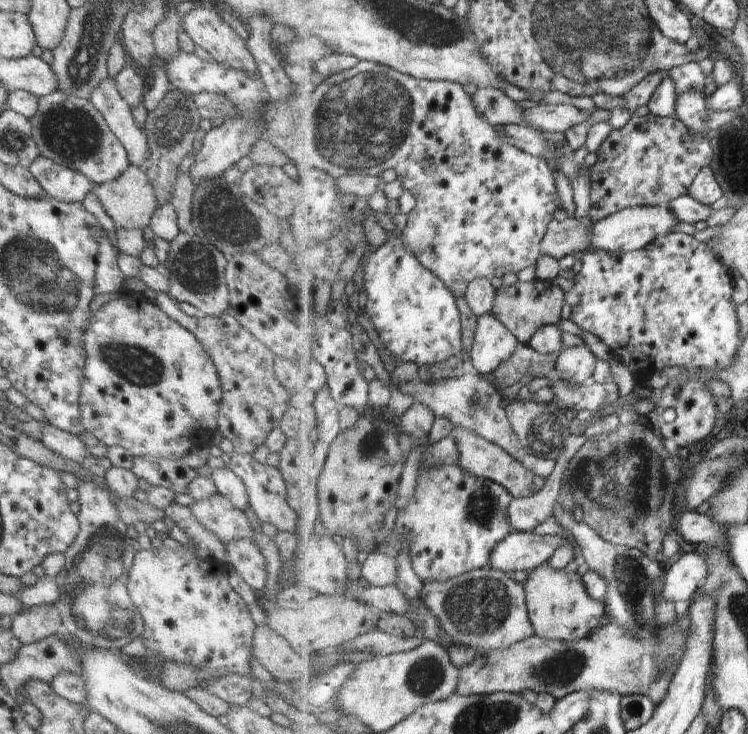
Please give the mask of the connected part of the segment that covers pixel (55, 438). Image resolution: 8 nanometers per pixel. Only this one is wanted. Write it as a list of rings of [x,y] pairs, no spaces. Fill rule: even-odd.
[[[46,421],[44,423],[41,438],[43,444],[62,458],[77,462],[80,466],[85,466],[84,459],[90,452],[88,447],[81,441],[81,438],[64,432]]]

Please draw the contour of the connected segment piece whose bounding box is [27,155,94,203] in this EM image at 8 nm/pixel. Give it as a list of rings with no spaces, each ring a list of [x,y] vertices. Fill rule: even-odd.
[[[42,155],[36,157],[27,169],[40,183],[48,197],[62,202],[82,203],[94,186],[94,183],[82,173],[56,164]]]

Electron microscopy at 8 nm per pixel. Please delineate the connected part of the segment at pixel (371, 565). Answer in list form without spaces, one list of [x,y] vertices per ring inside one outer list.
[[[372,551],[364,562],[362,575],[370,585],[395,585],[398,580],[398,560],[382,551]]]

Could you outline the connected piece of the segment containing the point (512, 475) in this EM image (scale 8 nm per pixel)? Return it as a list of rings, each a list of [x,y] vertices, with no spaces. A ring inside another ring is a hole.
[[[455,428],[452,436],[456,438],[459,449],[461,450],[460,465],[472,474],[499,482],[514,497],[522,498],[535,495],[537,492],[541,492],[546,486],[544,478],[532,472],[529,468],[526,468],[523,462],[520,462],[520,460],[513,457],[507,450],[504,450],[500,445],[493,443],[491,440],[466,429],[458,428]]]

